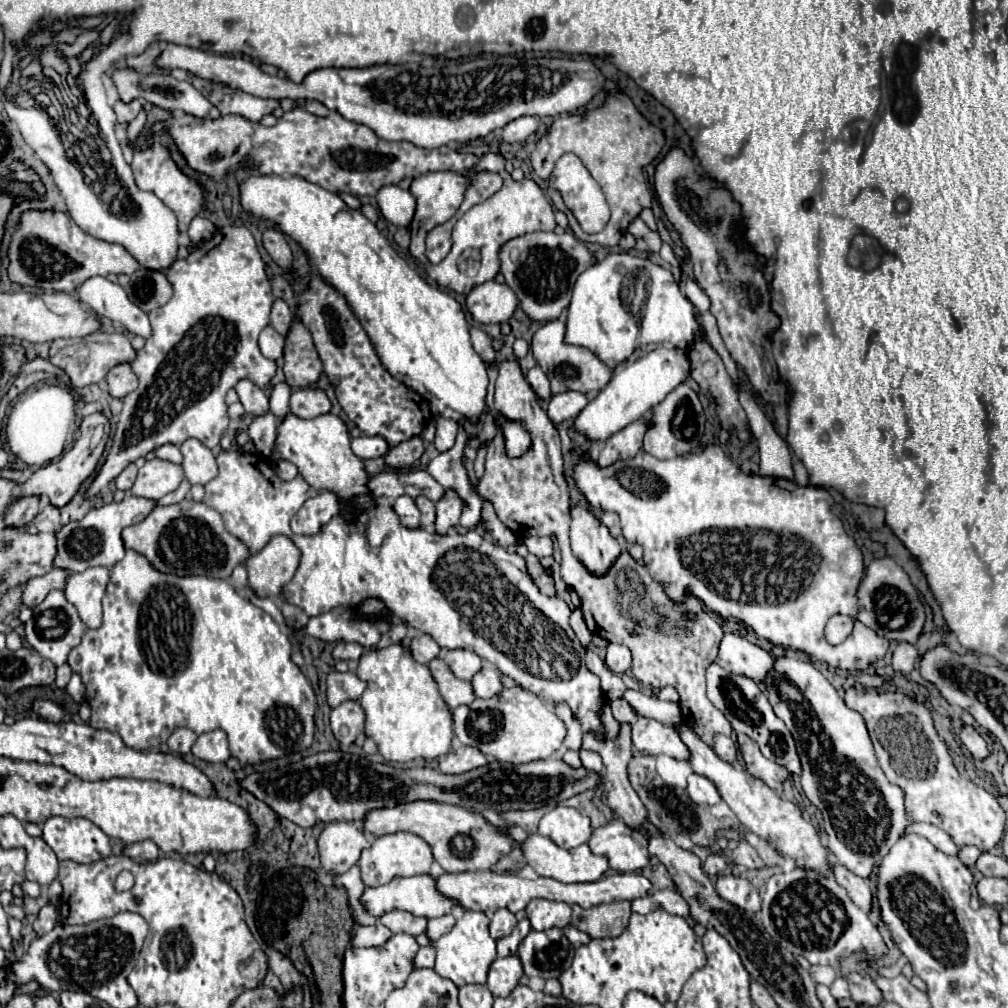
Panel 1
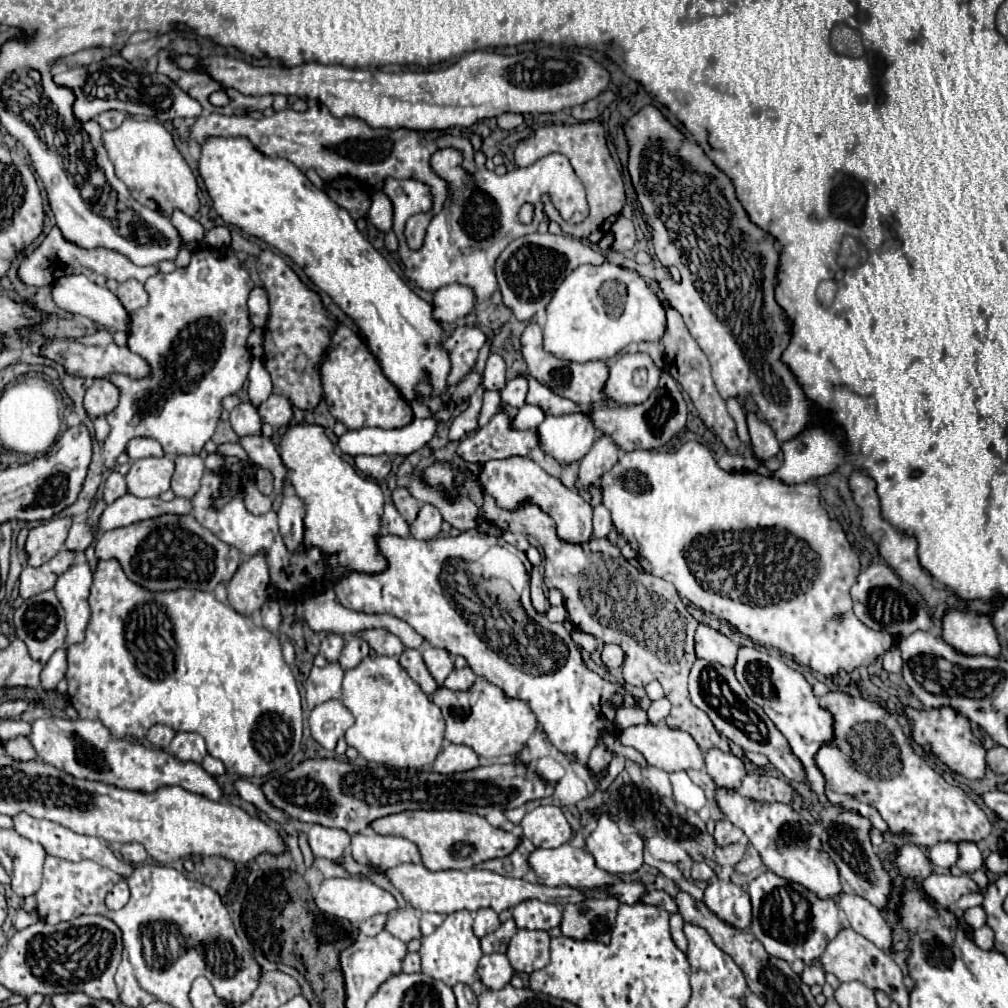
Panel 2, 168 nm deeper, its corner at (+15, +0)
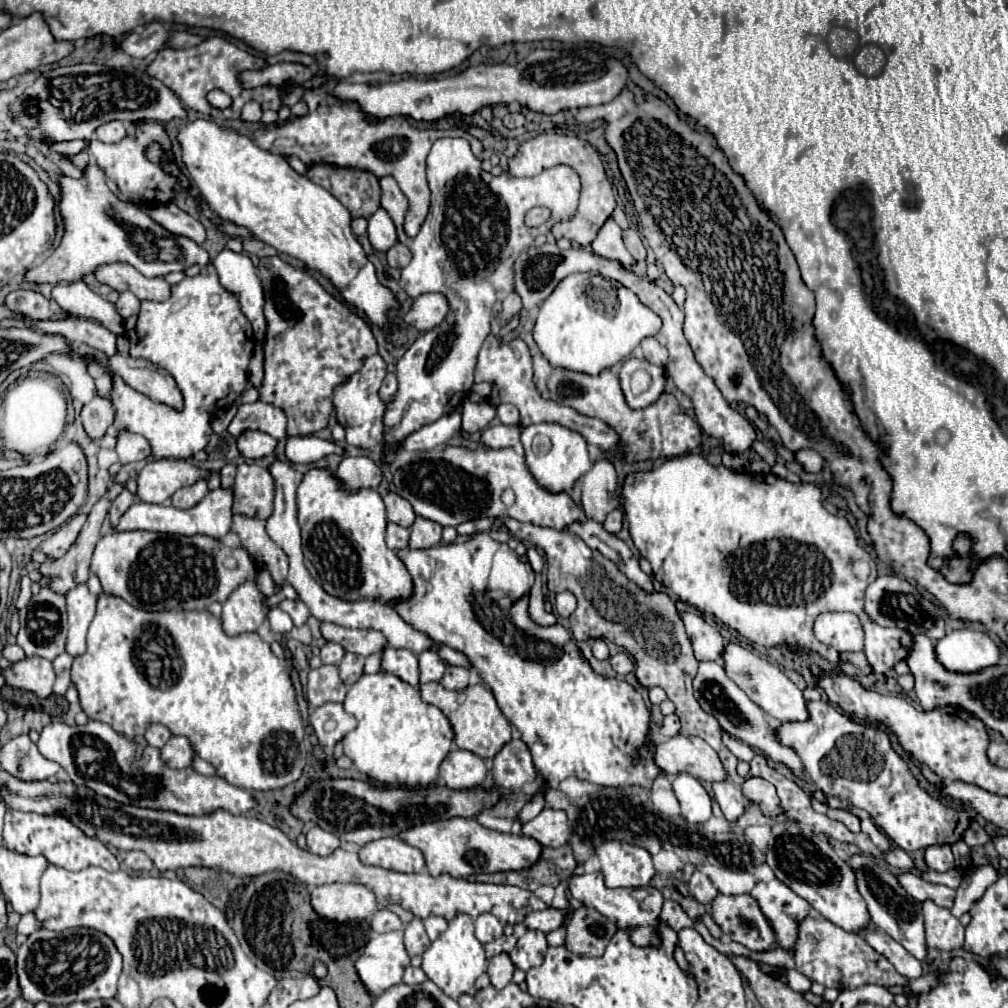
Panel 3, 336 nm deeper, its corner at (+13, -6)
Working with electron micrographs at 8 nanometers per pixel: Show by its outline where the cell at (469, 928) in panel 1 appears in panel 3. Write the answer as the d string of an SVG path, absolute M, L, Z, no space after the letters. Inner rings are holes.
M459 914L449 922L449 928L423 954L423 972L453 1000L457 1000L461 994L469 994L475 986L475 980L487 968L483 944L475 938L473 930L473 920L467 914Z

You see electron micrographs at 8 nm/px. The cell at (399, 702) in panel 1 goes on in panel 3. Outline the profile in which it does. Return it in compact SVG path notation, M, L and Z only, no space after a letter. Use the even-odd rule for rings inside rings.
M387 672L363 674L349 688L343 706L359 722L341 742L345 756L353 760L361 774L385 786L435 784L439 764L453 746L453 728L437 706L421 700L417 688Z

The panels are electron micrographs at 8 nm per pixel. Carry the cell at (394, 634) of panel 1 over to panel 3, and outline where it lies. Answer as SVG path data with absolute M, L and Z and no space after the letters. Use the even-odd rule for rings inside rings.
M351 652L345 654L343 662L339 664L339 676L345 682L345 686L351 686L361 678L363 662L365 662L363 656L357 656L357 654L351 654Z

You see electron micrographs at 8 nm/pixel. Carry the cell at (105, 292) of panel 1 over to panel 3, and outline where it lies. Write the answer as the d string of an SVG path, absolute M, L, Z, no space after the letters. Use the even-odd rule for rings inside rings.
M83 280L53 286L53 300L71 316L93 318L109 328L113 334L123 334L123 320L115 306L95 294Z

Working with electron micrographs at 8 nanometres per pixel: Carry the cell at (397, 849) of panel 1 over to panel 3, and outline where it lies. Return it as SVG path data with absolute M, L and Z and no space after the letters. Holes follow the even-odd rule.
M379 838L365 844L359 850L359 858L363 864L395 870L395 872L421 872L425 866L423 852L419 848L409 846L401 838Z

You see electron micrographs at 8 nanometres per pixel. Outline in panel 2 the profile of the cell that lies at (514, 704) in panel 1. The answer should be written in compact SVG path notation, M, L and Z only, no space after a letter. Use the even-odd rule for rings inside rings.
M477 680L467 693L439 688L431 698L441 708L447 724L445 740L453 744L465 744L483 758L499 758L505 754L519 756L527 740L537 732L537 718L533 716L529 704L505 696L501 688L485 680Z

